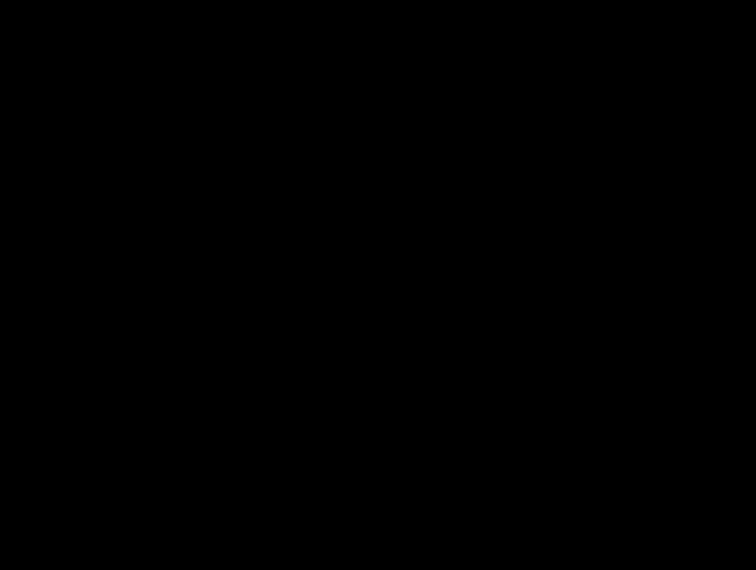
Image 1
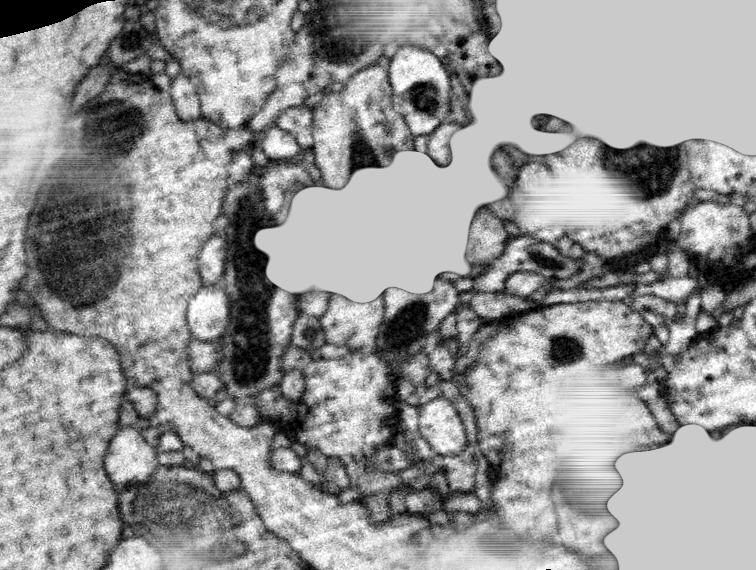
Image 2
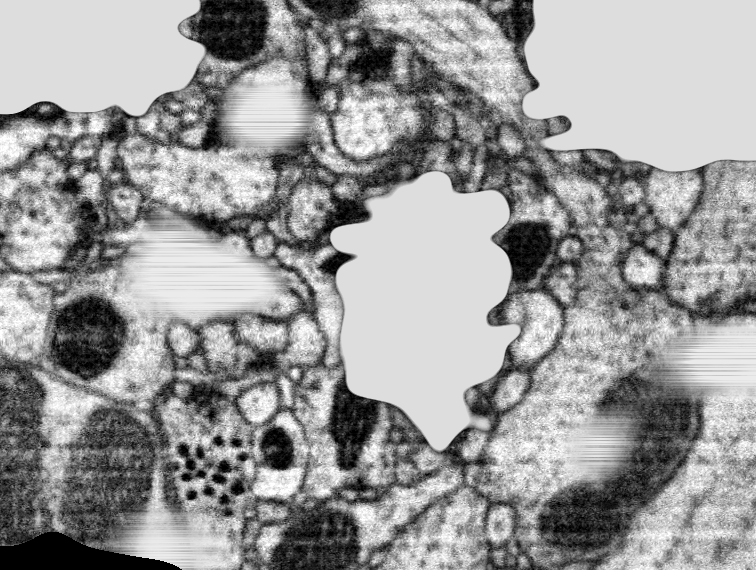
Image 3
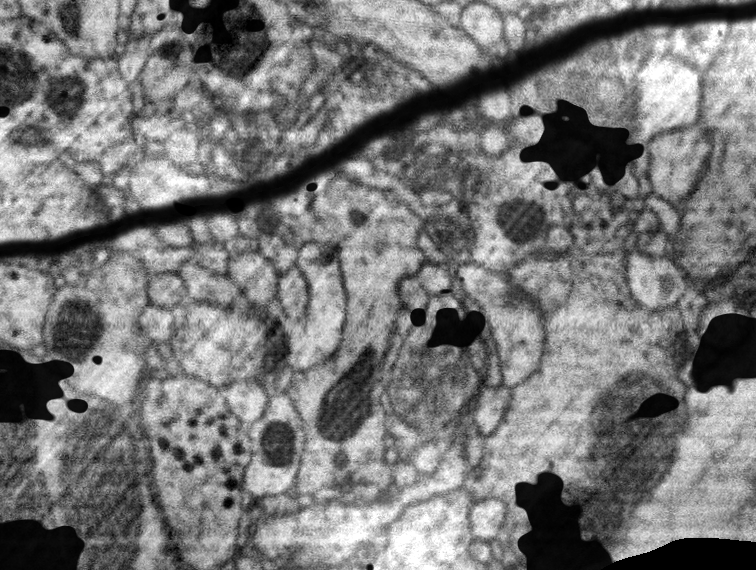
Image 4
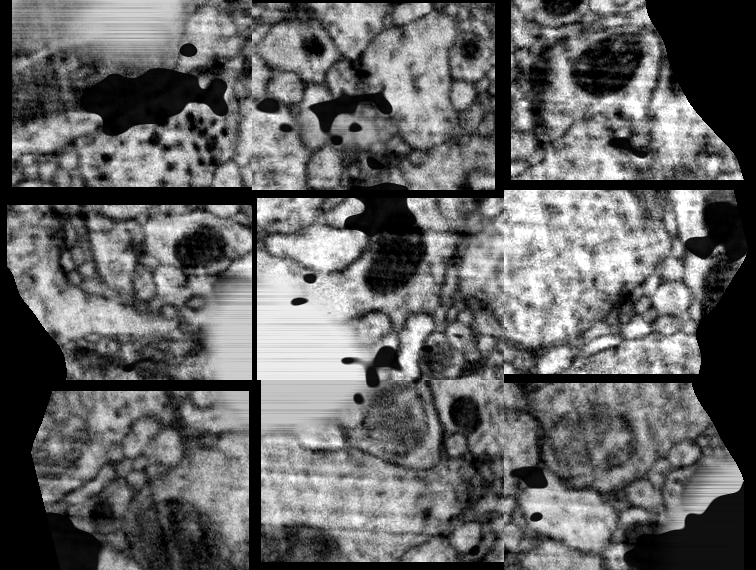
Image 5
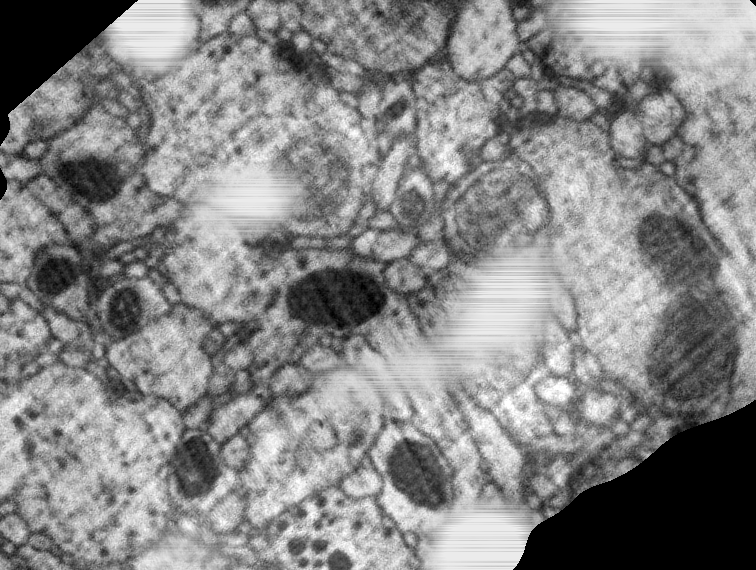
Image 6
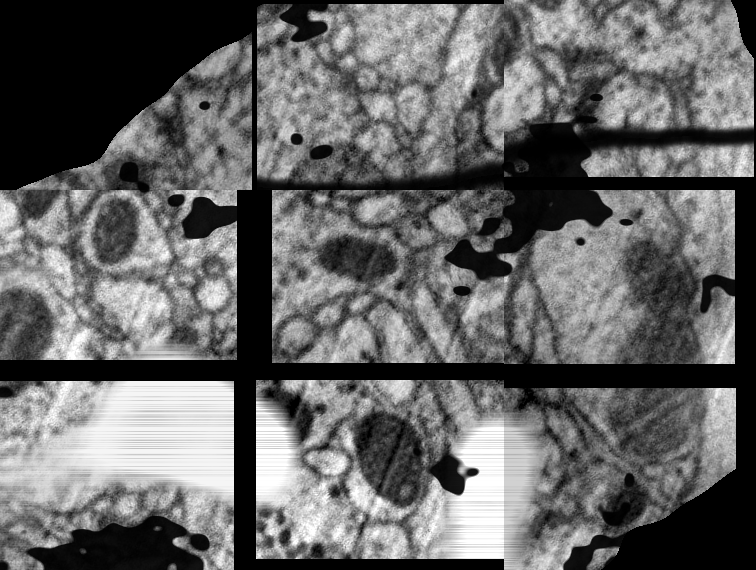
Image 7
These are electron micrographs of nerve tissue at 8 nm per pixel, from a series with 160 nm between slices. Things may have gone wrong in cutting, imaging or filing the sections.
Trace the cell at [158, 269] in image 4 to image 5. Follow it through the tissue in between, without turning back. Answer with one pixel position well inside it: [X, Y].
[301, 47]

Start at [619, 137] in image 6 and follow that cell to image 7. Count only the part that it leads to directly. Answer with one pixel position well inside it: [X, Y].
[652, 162]

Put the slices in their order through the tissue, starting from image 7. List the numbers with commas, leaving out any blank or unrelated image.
7, 6, 5, 4, 3, 2

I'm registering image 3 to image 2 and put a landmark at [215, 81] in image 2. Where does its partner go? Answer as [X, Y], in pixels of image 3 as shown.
[472, 529]

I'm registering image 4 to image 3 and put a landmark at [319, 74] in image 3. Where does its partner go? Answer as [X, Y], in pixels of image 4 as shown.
[326, 96]

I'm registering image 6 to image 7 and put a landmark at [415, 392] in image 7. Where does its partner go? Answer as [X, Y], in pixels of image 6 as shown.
[434, 412]

